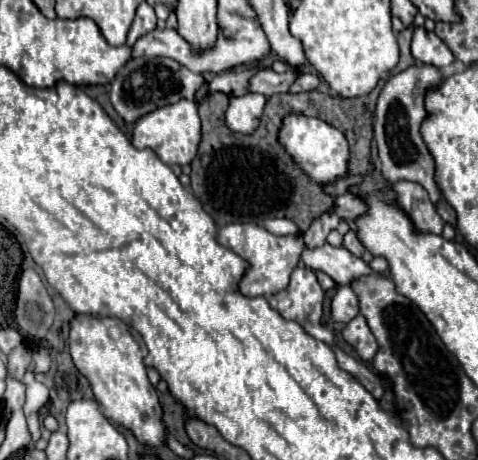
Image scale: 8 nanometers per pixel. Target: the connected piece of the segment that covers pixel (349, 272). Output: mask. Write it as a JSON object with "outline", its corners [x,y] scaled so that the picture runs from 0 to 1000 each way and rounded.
{"outline":[[[686,528],[665,541],[636,541],[632,567],[653,589],[678,589],[682,598],[690,598],[707,624],[736,620],[753,602],[791,598],[770,572],[732,554],[732,546],[724,546],[720,537],[703,541]]]}

